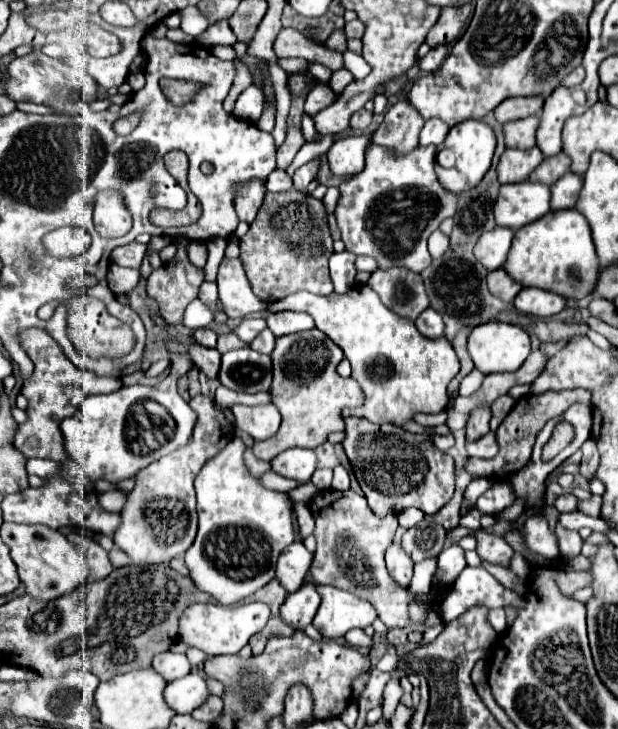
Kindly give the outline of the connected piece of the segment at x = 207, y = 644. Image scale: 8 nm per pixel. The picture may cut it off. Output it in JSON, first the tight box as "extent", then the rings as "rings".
{"extent":[178,603,270,657],"rings":[[[196,603],[196,605],[190,605],[180,615],[178,641],[186,643],[188,647],[202,649],[208,657],[232,655],[232,653],[238,653],[254,633],[264,629],[268,617],[270,617],[270,609],[266,609],[266,605],[262,605],[262,603],[244,603],[240,607]]]}

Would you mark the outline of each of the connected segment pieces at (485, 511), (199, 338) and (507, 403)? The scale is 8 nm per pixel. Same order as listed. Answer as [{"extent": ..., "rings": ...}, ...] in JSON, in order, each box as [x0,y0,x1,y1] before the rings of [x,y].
[{"extent":[476,483,514,515],"rings":[[[494,483],[484,495],[478,497],[476,501],[476,509],[482,513],[482,515],[498,515],[502,509],[506,509],[508,505],[514,503],[514,491],[508,483]]]},{"extent":[192,329,216,349],"rings":[[[212,329],[194,331],[194,333],[192,333],[192,339],[194,339],[198,345],[206,345],[208,349],[214,349],[214,347],[216,347],[216,333],[214,333]]]},{"extent":[490,393,514,431],"rings":[[[508,393],[506,395],[502,395],[496,403],[492,403],[492,407],[490,407],[490,411],[492,411],[492,419],[490,419],[490,429],[492,431],[496,431],[498,429],[498,425],[500,425],[500,421],[510,413],[510,409],[514,407],[514,397],[510,397]]]}]

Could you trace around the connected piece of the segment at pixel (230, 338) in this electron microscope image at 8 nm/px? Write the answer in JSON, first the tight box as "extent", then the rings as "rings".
{"extent":[218,333,248,353],"rings":[[[228,333],[228,335],[220,335],[218,337],[218,351],[220,353],[226,353],[226,351],[232,351],[232,349],[242,349],[242,347],[248,347],[248,343],[242,343],[238,337],[234,337],[234,333]]]}

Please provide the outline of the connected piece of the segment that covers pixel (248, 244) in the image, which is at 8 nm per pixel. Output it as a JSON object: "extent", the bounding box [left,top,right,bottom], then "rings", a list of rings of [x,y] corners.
{"extent":[240,191,332,303],"rings":[[[298,191],[268,193],[250,231],[240,239],[240,259],[244,261],[246,277],[254,295],[266,303],[284,299],[296,291],[330,295],[328,257],[332,253],[332,237],[322,201]]]}

